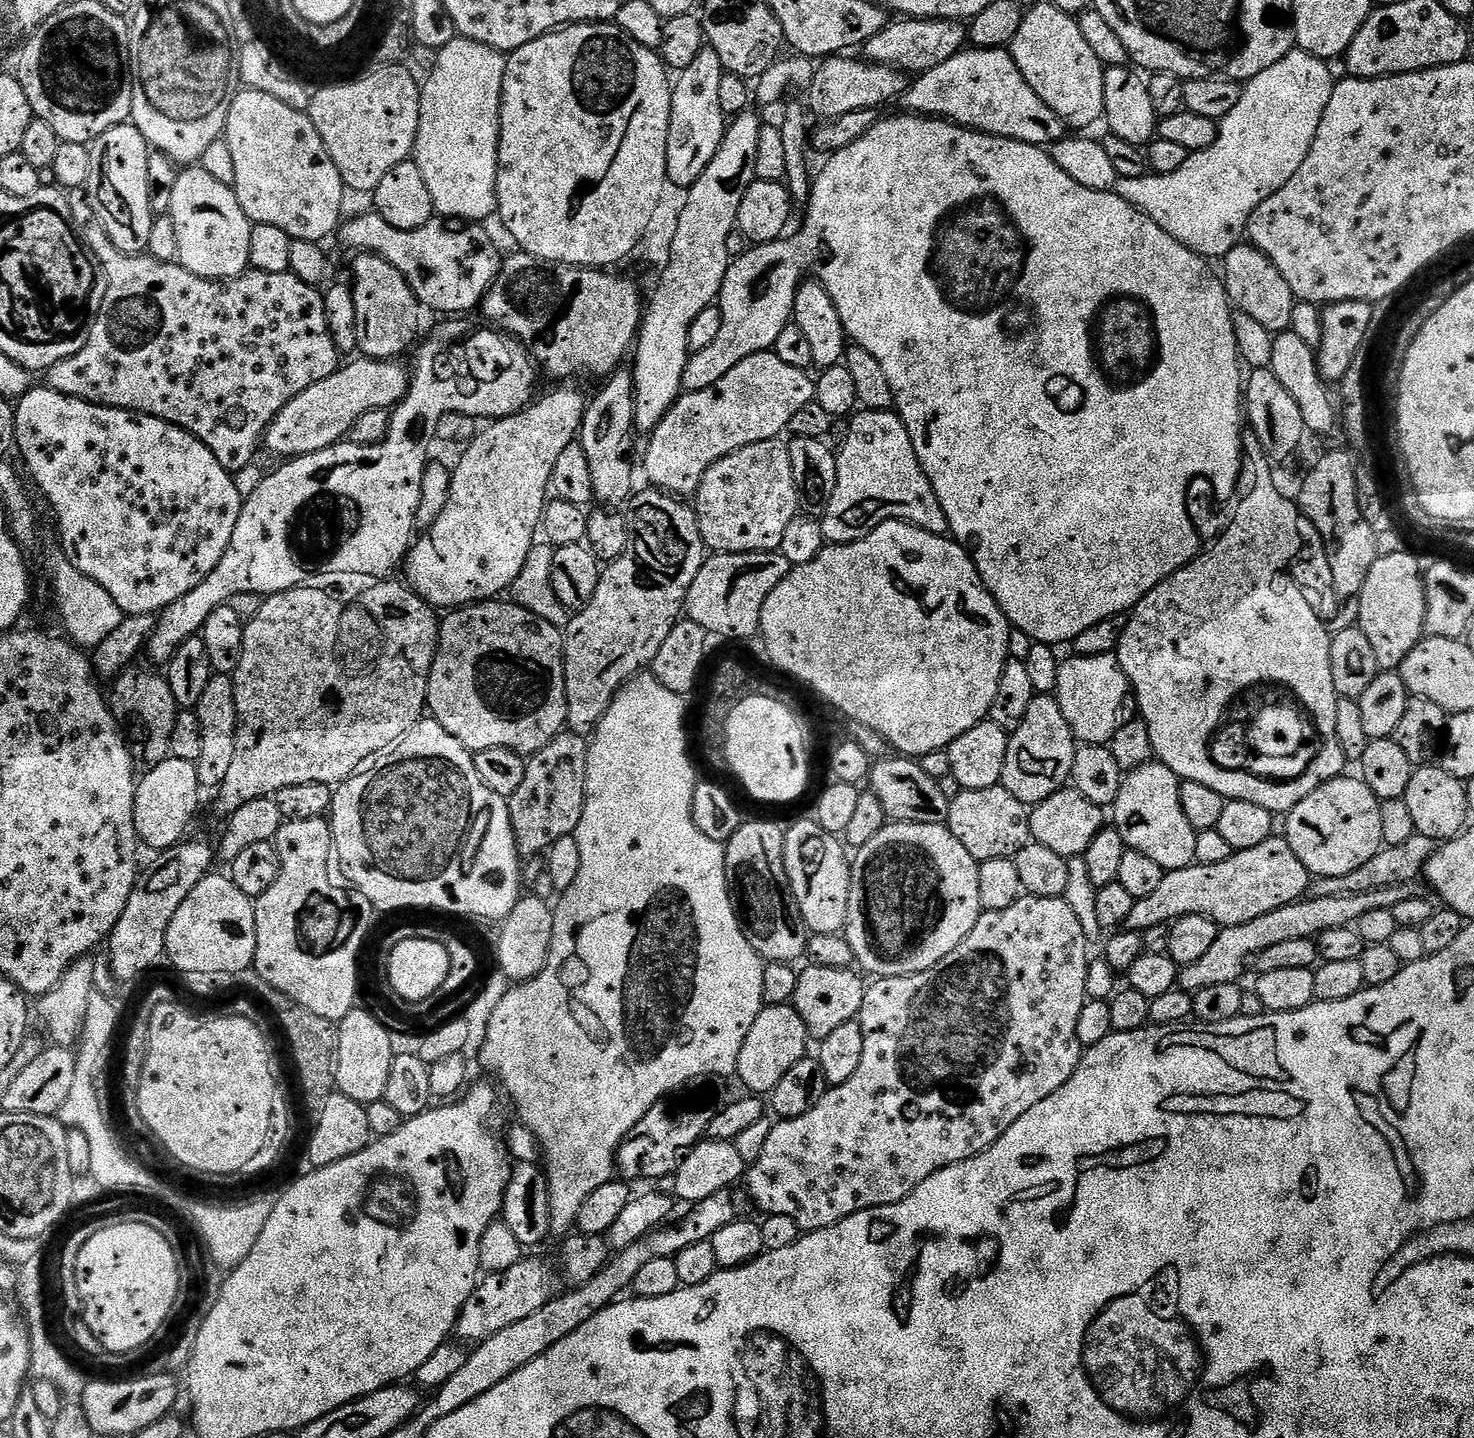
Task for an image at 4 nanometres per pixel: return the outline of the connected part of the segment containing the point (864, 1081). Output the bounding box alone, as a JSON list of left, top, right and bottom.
[746,895,1090,1234]

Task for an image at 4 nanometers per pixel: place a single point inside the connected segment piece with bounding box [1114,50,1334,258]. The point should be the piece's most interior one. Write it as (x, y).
(1207, 203)

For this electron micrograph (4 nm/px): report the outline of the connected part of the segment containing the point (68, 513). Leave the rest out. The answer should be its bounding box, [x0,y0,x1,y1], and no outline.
[15,386,244,617]

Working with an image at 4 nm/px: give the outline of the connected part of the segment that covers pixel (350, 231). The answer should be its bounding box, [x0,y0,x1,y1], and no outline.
[338,210,502,312]

